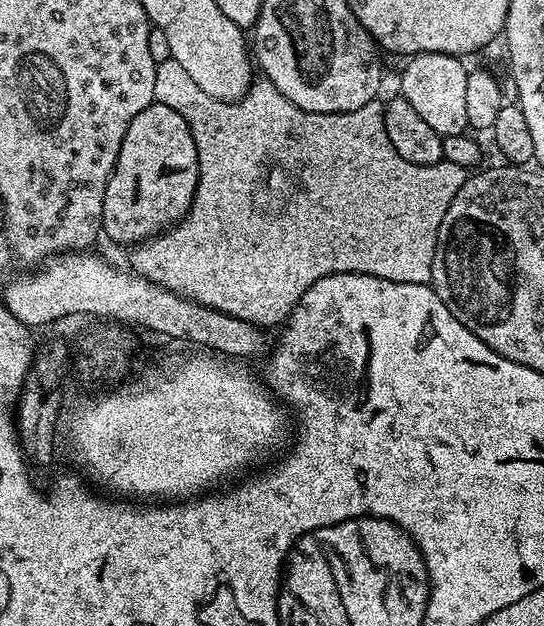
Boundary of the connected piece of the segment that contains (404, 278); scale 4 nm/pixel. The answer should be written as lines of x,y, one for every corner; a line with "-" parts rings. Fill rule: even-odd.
171,57
158,63
154,101
168,104
168,108
176,108
176,112
180,112
180,116
188,120
188,128
196,144
198,183
190,209
177,224
171,225
161,234
155,234
153,238
137,243
131,249
134,250
130,254
130,262
134,265
131,266
133,273
140,274
149,282
160,284
208,308
219,310
228,316
236,316
240,320
252,322
255,326
263,328
281,327
296,308
300,296
304,296
304,292
308,292
308,288
316,284
316,280
329,274
367,274
404,284
429,283
436,240
440,224
444,220
444,212
448,212
448,204
452,204
456,192
460,192
460,188
466,183
468,170
467,167
445,160
431,166
421,166
404,160
392,146
392,141
388,140
381,101
369,102
352,112
304,112
304,108
296,108
292,100
284,97
276,88
276,84
269,82
265,76
258,76
253,79
249,90
241,99
236,102
221,102
219,98
208,96
208,92
201,90
196,80
192,80
192,76
188,76
188,72
184,72
184,68
180,68
180,64
176,64
176,60

